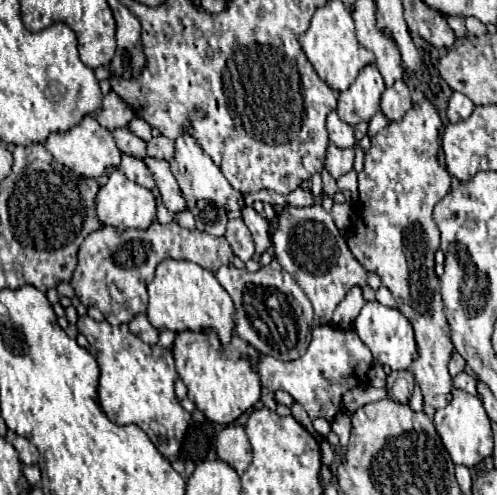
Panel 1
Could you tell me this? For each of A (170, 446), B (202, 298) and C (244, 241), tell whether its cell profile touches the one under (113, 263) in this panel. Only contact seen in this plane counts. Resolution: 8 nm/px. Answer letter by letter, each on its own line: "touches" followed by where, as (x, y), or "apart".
A: touches (114, 325)
B: touches (173, 259)
C: touches (229, 246)

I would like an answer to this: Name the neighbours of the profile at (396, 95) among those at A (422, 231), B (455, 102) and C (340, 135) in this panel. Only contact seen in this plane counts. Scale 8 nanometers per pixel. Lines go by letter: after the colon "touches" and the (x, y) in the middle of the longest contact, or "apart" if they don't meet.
A: touches (403, 114)
B: apart
C: apart

